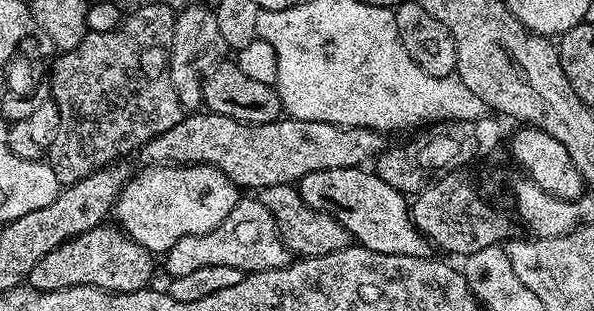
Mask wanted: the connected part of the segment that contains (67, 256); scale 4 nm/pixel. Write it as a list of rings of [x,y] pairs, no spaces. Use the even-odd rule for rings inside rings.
[[[102,224],[93,230],[75,236],[59,248],[55,248],[35,268],[31,268],[27,282],[34,290],[62,290],[72,286],[97,286],[100,290],[110,290],[112,294],[126,294],[136,290],[144,290],[150,285],[153,278],[154,255],[144,250],[135,240],[125,235],[124,230],[113,224]]]

